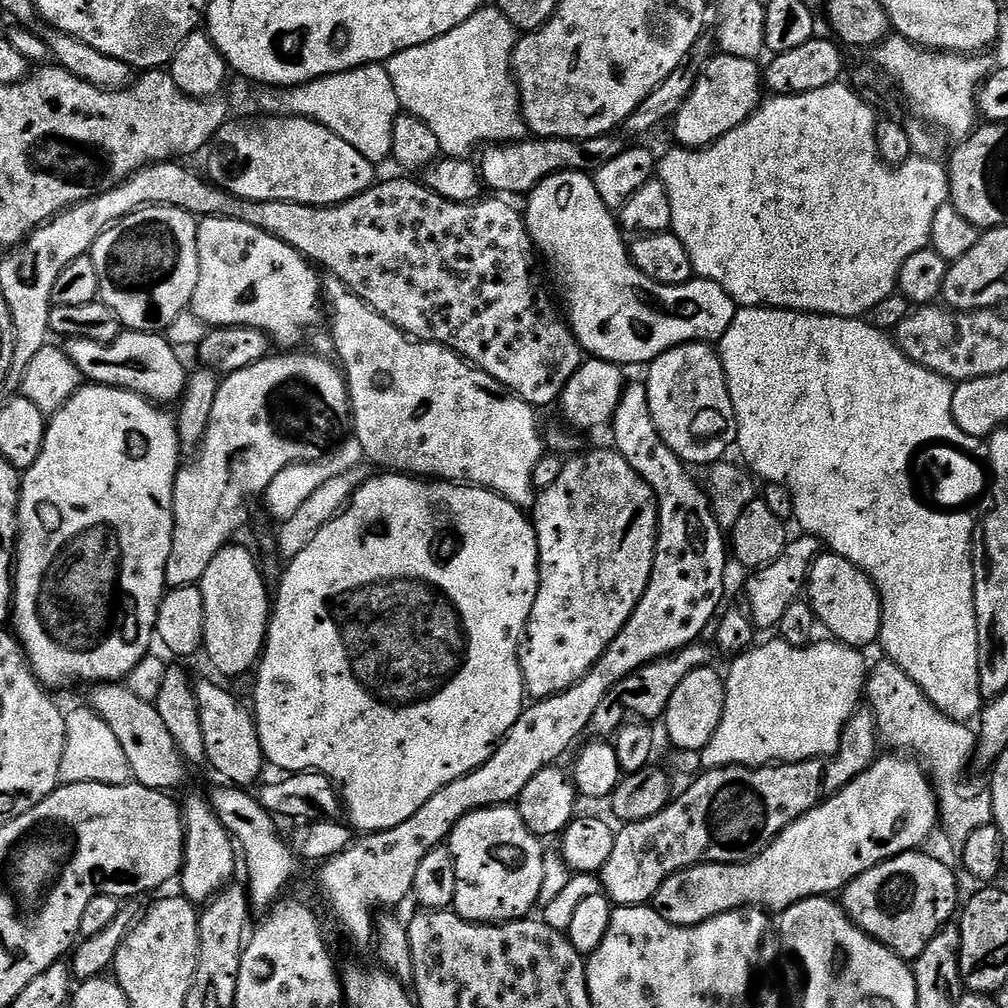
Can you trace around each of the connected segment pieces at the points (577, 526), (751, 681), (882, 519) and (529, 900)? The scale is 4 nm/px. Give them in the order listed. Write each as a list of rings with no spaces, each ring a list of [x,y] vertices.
[[[611,447],[573,455],[530,509],[538,544],[540,581],[530,618],[520,642],[520,669],[524,691],[533,701],[544,700],[578,683],[618,638],[634,614],[650,582],[656,553],[656,499],[652,488]]]
[[[773,638],[769,644],[757,643],[731,661],[732,669],[726,672],[724,682],[726,706],[722,710],[722,722],[718,722],[714,738],[710,738],[710,742],[700,751],[704,770],[733,766],[758,768],[777,762],[797,764],[803,760],[819,760],[836,755],[844,727],[861,707],[860,696],[862,700],[865,695],[865,653],[839,642],[820,643],[795,648],[785,640]]]
[[[737,307],[734,314],[734,322],[730,322],[730,330],[718,341],[718,355],[722,362],[722,370],[726,374],[726,382],[730,390],[730,402],[734,406],[736,415],[736,442],[735,447],[740,448],[744,455],[744,460],[761,476],[761,481],[786,486],[790,490],[793,500],[792,516],[801,524],[803,531],[809,536],[815,536],[821,545],[829,552],[854,562],[867,576],[874,582],[874,586],[880,595],[880,605],[882,606],[882,626],[880,627],[879,647],[884,647],[883,655],[892,660],[909,675],[914,683],[924,692],[926,699],[933,704],[942,714],[951,719],[961,722],[972,722],[981,715],[982,705],[985,703],[984,696],[980,693],[980,683],[978,682],[978,626],[976,625],[976,611],[974,610],[974,566],[972,565],[972,535],[976,533],[978,523],[978,509],[985,499],[988,485],[990,483],[990,473],[988,471],[988,450],[985,441],[978,436],[966,434],[956,424],[956,419],[952,413],[952,403],[954,402],[953,381],[942,378],[922,366],[918,366],[896,345],[895,339],[889,333],[874,330],[874,326],[868,324],[867,319],[853,318],[850,316],[811,316],[809,312],[788,312],[784,308],[742,308]]]
[[[501,806],[499,808],[483,808],[482,810],[474,810],[470,814],[466,814],[464,818],[454,825],[452,833],[448,835],[446,846],[452,855],[454,862],[454,902],[451,911],[457,912],[463,920],[469,920],[475,924],[507,924],[510,920],[523,920],[529,915],[528,912],[532,907],[537,907],[540,899],[540,891],[542,890],[542,866],[544,865],[545,845],[542,846],[541,837],[536,836],[526,826],[526,822],[522,822],[520,817],[520,809],[516,806]]]

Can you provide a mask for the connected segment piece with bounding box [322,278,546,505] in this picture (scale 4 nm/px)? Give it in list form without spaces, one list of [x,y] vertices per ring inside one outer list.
[[[331,278],[325,279],[322,284],[322,292],[326,297],[326,312],[332,315],[332,344],[336,347],[336,352],[340,355],[338,359],[339,367],[344,373],[344,379],[348,382],[348,399],[350,401],[350,424],[356,427],[354,437],[362,444],[365,461],[377,464],[380,468],[389,468],[392,474],[407,474],[412,478],[431,478],[436,482],[455,482],[460,486],[475,486],[478,488],[489,488],[493,494],[506,498],[508,503],[515,504],[520,500],[534,500],[534,490],[532,490],[532,475],[536,472],[536,467],[540,464],[540,459],[546,453],[546,440],[540,436],[540,424],[536,421],[537,409],[532,405],[519,400],[517,396],[509,394],[500,387],[497,380],[491,380],[486,373],[479,368],[468,363],[467,360],[456,355],[448,348],[440,344],[431,344],[425,340],[414,340],[412,337],[401,332],[382,314],[378,314],[362,298],[358,298],[340,280]]]

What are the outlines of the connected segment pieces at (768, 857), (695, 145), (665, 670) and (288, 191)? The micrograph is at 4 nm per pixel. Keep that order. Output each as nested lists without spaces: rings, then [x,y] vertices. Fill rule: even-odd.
[[[904,754],[890,755],[894,756],[881,755],[871,768],[855,776],[845,788],[821,799],[815,808],[802,814],[802,818],[775,836],[762,854],[745,864],[696,864],[667,876],[654,897],[656,913],[666,922],[679,924],[682,928],[693,928],[695,924],[735,908],[762,908],[779,914],[800,900],[809,900],[811,896],[839,893],[851,880],[866,874],[866,870],[904,852],[917,851],[938,828],[940,812],[936,789],[923,763]]]
[[[713,54],[704,63],[700,77],[694,82],[694,90],[690,90],[686,102],[682,102],[682,108],[670,121],[675,143],[693,150],[707,148],[748,121],[762,103],[762,68],[758,65],[756,60]]]
[[[704,642],[687,644],[681,652],[663,656],[661,660],[656,660],[653,664],[639,668],[634,674],[622,678],[622,682],[618,682],[618,686],[614,686],[614,690],[608,691],[606,698],[602,698],[598,710],[594,710],[591,735],[596,738],[612,738],[628,721],[659,721],[670,702],[670,694],[678,690],[682,678],[686,678],[686,674],[690,674],[695,668],[707,668],[713,663],[713,649],[709,648]]]
[[[304,116],[264,118],[261,124],[229,122],[220,129],[215,143],[224,145],[221,148],[213,147],[207,153],[207,156],[209,155],[207,179],[238,200],[277,200],[309,204],[315,208],[328,208],[331,204],[341,204],[362,194],[378,180],[377,165],[362,158],[362,154],[358,154],[358,150],[354,150],[350,142],[342,142],[342,138],[334,134],[334,130]]]

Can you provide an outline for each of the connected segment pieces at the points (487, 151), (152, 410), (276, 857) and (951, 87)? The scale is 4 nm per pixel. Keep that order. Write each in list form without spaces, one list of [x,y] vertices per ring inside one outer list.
[[[609,134],[595,136],[585,140],[570,138],[525,138],[510,144],[488,146],[479,153],[478,173],[485,189],[493,188],[493,193],[524,192],[530,194],[536,185],[546,178],[559,172],[586,172],[595,174],[610,158],[618,158],[625,150],[625,141],[619,140],[619,135]]]
[[[94,383],[81,386],[59,410],[51,413],[42,442],[42,454],[38,454],[38,462],[34,462],[34,466],[30,466],[23,473],[20,482],[20,511],[16,513],[18,531],[10,624],[20,647],[26,653],[32,673],[45,689],[64,688],[67,684],[95,686],[123,681],[145,660],[150,652],[148,647],[154,644],[158,606],[166,591],[164,571],[166,562],[170,558],[170,546],[174,534],[172,513],[174,482],[176,473],[182,467],[182,459],[180,460],[182,449],[176,433],[176,421],[164,412],[167,411],[163,407],[124,388],[111,388]]]
[[[240,786],[220,787],[224,788],[218,789],[210,796],[212,811],[242,853],[242,868],[248,871],[246,891],[251,907],[267,910],[281,899],[283,892],[280,891],[291,882],[292,875],[296,872],[296,864],[298,865],[298,857],[286,840],[276,833],[277,821],[257,803],[251,791]]]
[[[889,38],[875,49],[874,60],[875,67],[879,68],[889,81],[912,103],[912,108],[916,111],[916,116],[926,123],[932,124],[936,132],[931,132],[924,124],[911,125],[908,128],[908,137],[912,143],[913,153],[920,158],[932,158],[937,155],[939,148],[947,149],[948,136],[952,142],[967,140],[972,135],[978,124],[978,97],[980,95],[980,86],[988,79],[990,67],[976,54],[957,54],[955,52],[946,52],[943,50],[925,50],[917,45],[911,44],[903,38]]]

